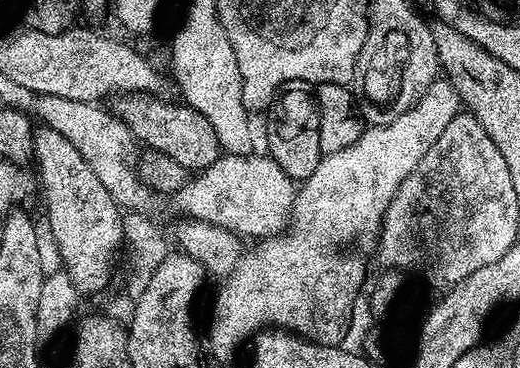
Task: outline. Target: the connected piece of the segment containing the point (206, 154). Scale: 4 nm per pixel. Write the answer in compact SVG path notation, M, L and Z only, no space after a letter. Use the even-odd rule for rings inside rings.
M149 92L126 93L118 100L115 113L129 126L142 147L163 156L171 156L171 160L175 160L175 164L179 164L186 172L200 172L215 164L223 151L211 124L202 120L201 113L197 110L184 104L178 105L177 110L175 103L164 102L157 97L161 96L154 96ZM177 130L181 134L193 134L193 138L180 138Z

